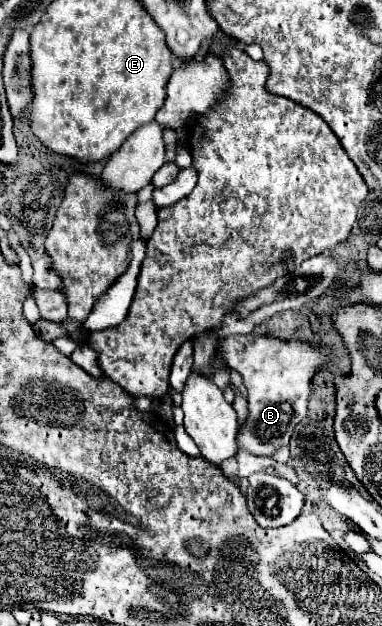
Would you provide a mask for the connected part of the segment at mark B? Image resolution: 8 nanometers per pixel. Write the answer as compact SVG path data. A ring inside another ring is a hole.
M233 334L219 344L219 356L231 370L243 376L247 388L249 416L237 434L239 448L255 456L273 456L279 448L289 444L293 428L307 414L311 378L327 358L323 348L311 348L303 342L271 340L265 336L253 338L251 334Z

